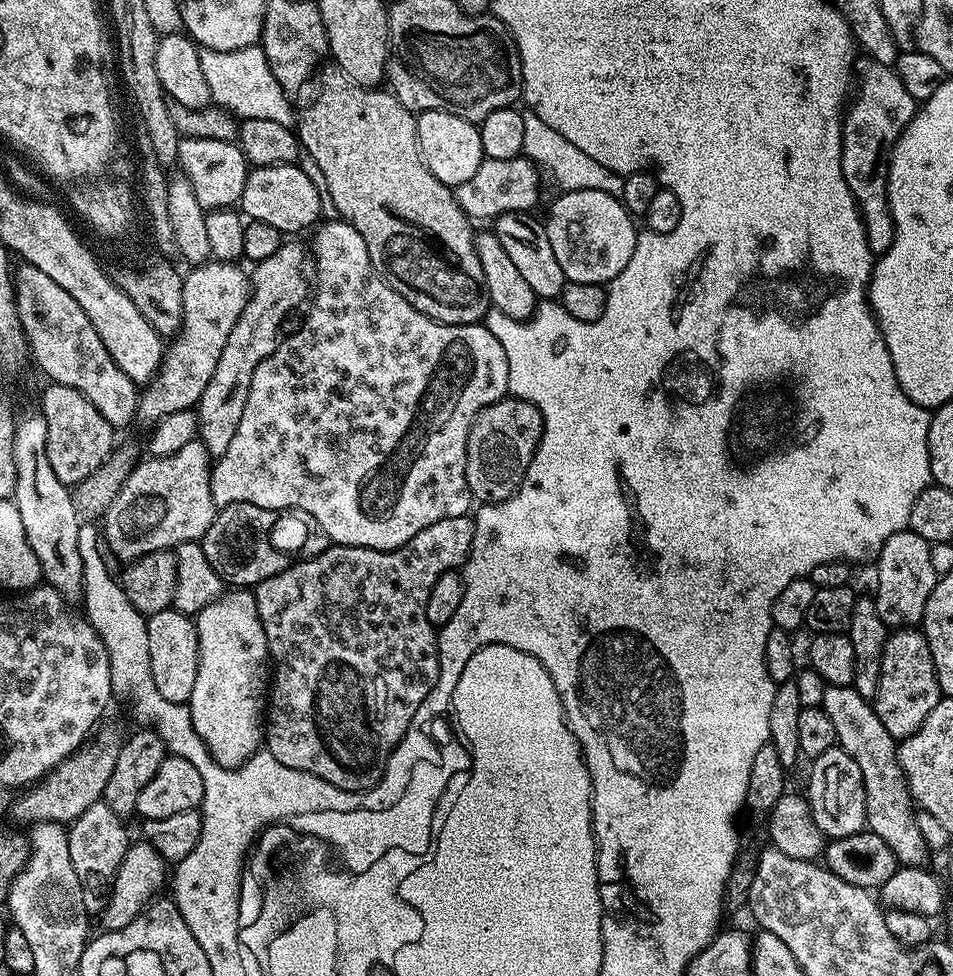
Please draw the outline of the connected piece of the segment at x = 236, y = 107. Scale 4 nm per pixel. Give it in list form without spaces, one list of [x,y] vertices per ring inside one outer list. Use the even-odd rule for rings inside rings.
[[[257,44],[236,51],[214,51],[205,48],[201,51],[201,60],[212,101],[217,107],[227,109],[240,120],[265,118],[270,122],[280,122],[287,128],[295,125],[296,110],[293,110],[289,95],[282,90],[274,72],[270,70],[261,46]]]

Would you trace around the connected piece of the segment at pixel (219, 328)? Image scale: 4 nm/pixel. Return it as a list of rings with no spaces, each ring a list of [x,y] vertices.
[[[210,259],[205,264],[195,265],[192,273],[183,277],[184,322],[172,342],[176,344],[167,345],[159,372],[140,392],[137,421],[155,422],[166,418],[166,414],[195,409],[199,404],[202,390],[206,390],[214,374],[214,366],[218,366],[218,358],[222,358],[222,346],[226,346],[226,338],[230,338],[230,330],[234,330],[234,322],[238,322],[248,301],[250,276],[240,266],[236,262]]]

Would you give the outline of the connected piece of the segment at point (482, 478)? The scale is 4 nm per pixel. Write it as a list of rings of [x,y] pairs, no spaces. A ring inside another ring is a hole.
[[[505,398],[485,406],[470,426],[466,450],[466,482],[473,501],[497,504],[510,498],[524,481],[543,433],[540,412],[525,400]]]

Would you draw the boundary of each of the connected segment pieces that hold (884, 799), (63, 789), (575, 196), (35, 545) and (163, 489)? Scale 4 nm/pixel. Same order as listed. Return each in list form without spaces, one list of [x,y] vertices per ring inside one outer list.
[[[829,684],[824,689],[822,707],[824,713],[830,718],[830,722],[834,722],[837,745],[844,748],[846,754],[850,754],[850,758],[854,758],[854,762],[858,762],[858,770],[862,770],[862,782],[866,794],[867,831],[882,838],[883,842],[890,846],[901,865],[923,865],[925,863],[923,860],[930,856],[930,851],[922,838],[921,831],[918,830],[916,821],[918,808],[912,799],[912,792],[908,788],[908,779],[904,776],[900,765],[898,742],[890,734],[890,730],[886,730],[886,726],[882,726],[882,718],[878,718],[873,701],[862,698],[862,694],[858,694],[858,690],[854,687]]]
[[[103,728],[81,744],[79,750],[73,752],[67,760],[52,769],[43,780],[20,794],[25,796],[17,795],[12,801],[10,816],[25,826],[42,822],[68,826],[86,810],[90,810],[90,806],[101,803],[106,782],[110,782],[110,774],[114,774],[114,762],[118,762],[122,743],[122,735],[120,736],[118,729]]]
[[[574,189],[561,191],[552,204],[552,213],[546,219],[550,250],[554,250],[554,258],[558,258],[558,266],[562,266],[562,274],[568,282],[590,282],[607,285],[630,262],[630,254],[634,254],[634,246],[638,235],[637,221],[631,212],[624,209],[623,203],[611,191],[605,189]]]
[[[33,414],[19,421],[14,434],[14,458],[16,459],[16,494],[14,503],[22,514],[22,530],[26,530],[26,542],[40,563],[43,579],[64,595],[65,600],[75,601],[84,590],[82,554],[78,554],[78,530],[82,517],[76,510],[76,502],[69,485],[58,482],[54,470],[50,470],[50,458],[46,458],[46,422],[43,416]]]
[[[199,438],[186,442],[186,446],[174,450],[174,454],[147,459],[141,459],[133,467],[102,517],[103,543],[109,553],[112,551],[123,562],[199,541],[218,511],[211,490],[214,457]]]

